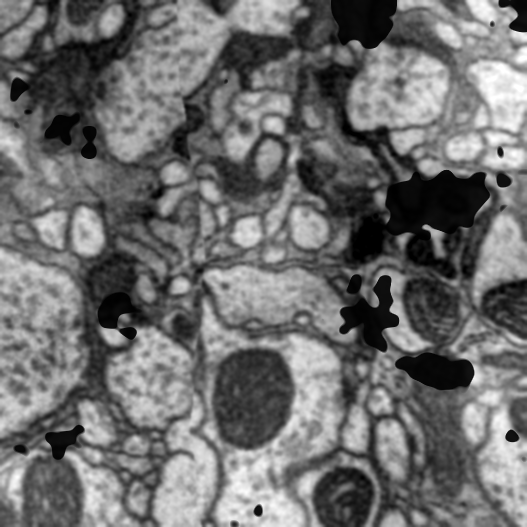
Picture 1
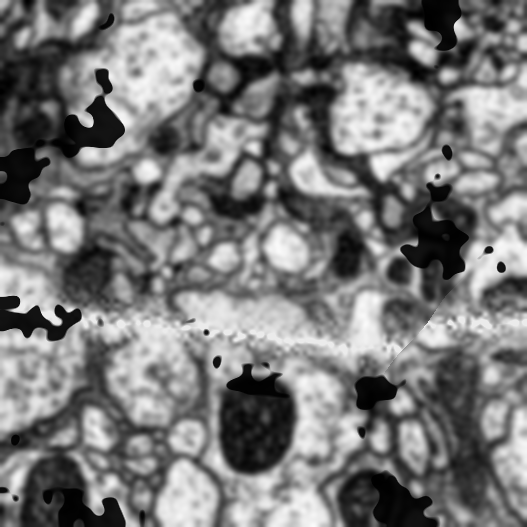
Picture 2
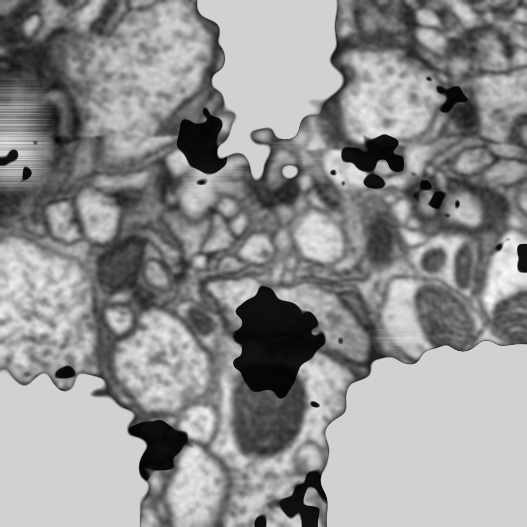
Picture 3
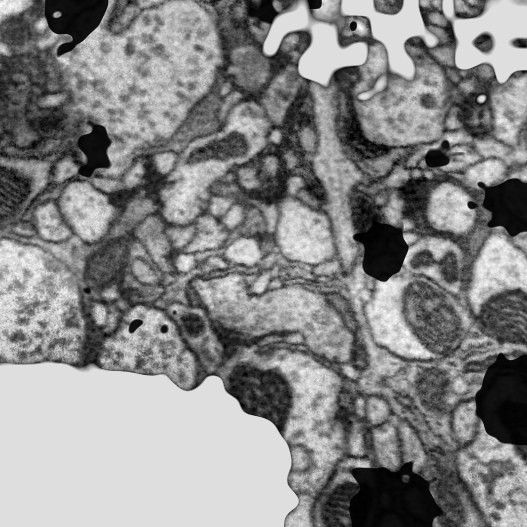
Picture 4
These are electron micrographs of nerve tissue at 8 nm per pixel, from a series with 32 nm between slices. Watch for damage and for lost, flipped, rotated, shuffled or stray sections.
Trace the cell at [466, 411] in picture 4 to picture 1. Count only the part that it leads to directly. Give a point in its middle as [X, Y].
[475, 419]

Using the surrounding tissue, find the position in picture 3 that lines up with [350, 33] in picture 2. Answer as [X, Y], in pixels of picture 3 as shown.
[360, 21]

